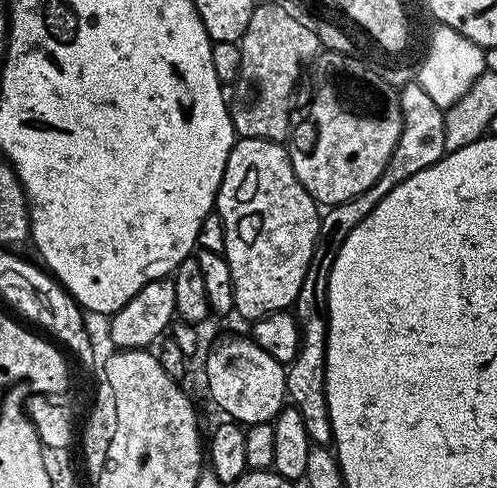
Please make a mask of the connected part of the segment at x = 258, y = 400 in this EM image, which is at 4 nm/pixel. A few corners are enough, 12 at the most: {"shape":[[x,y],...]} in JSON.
{"shape":[[249,337],[214,343],[213,402],[244,426],[285,407],[285,365]]}

